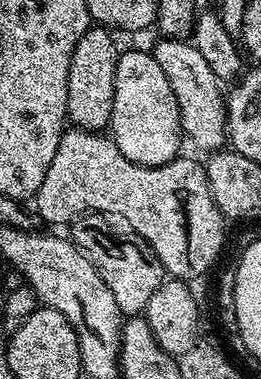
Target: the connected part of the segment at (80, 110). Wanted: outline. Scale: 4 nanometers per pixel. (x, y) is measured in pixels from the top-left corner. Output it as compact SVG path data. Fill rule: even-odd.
M91 27L75 43L71 67L67 75L67 117L76 128L105 131L113 114L115 99L115 67L119 48L113 42L114 34L105 27Z

